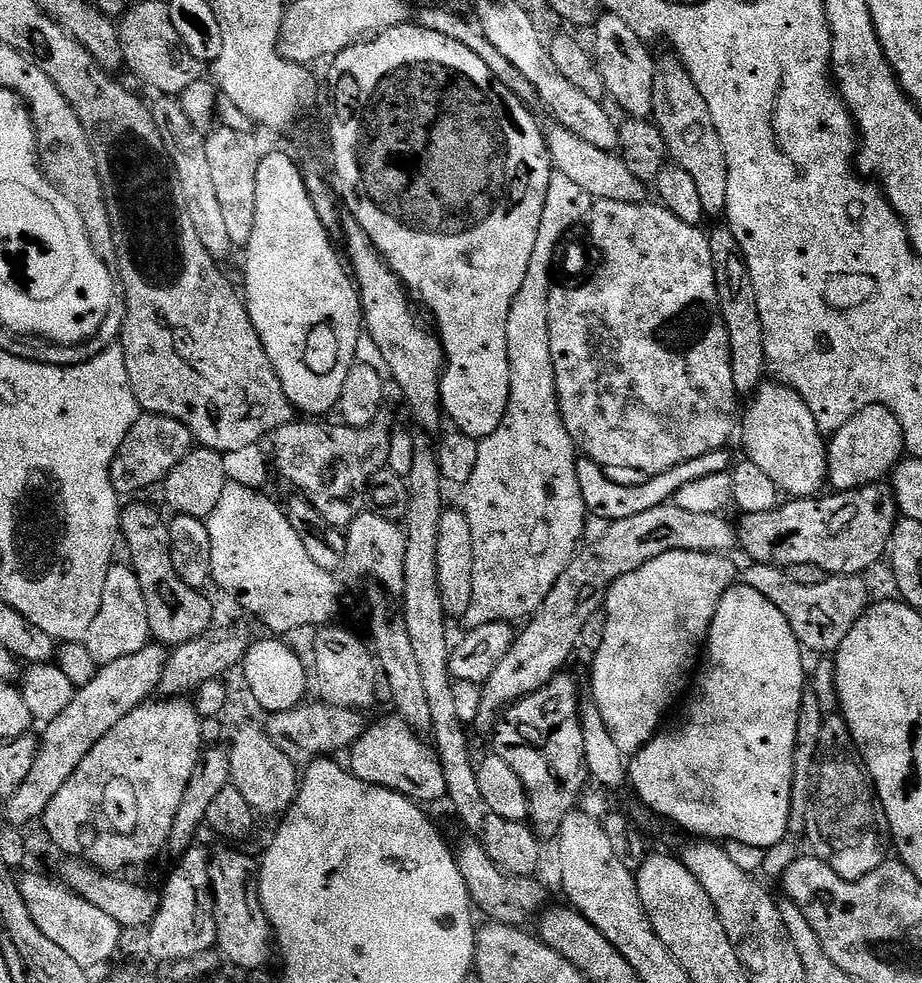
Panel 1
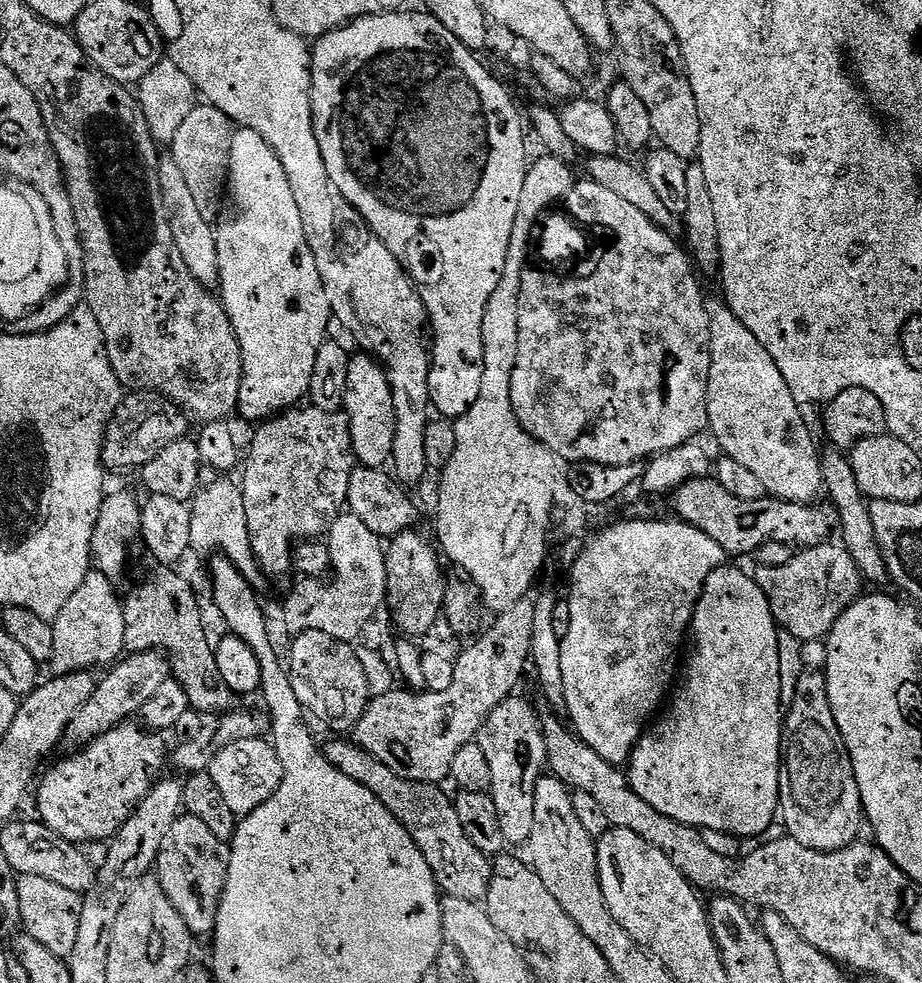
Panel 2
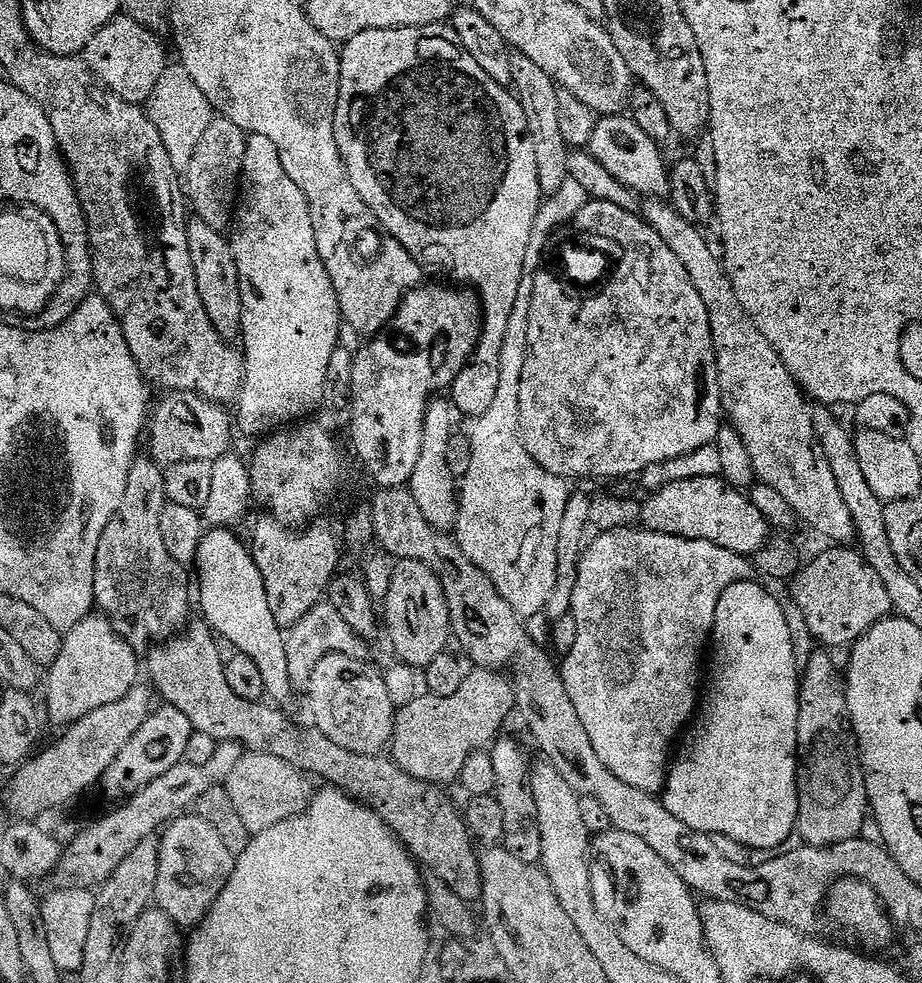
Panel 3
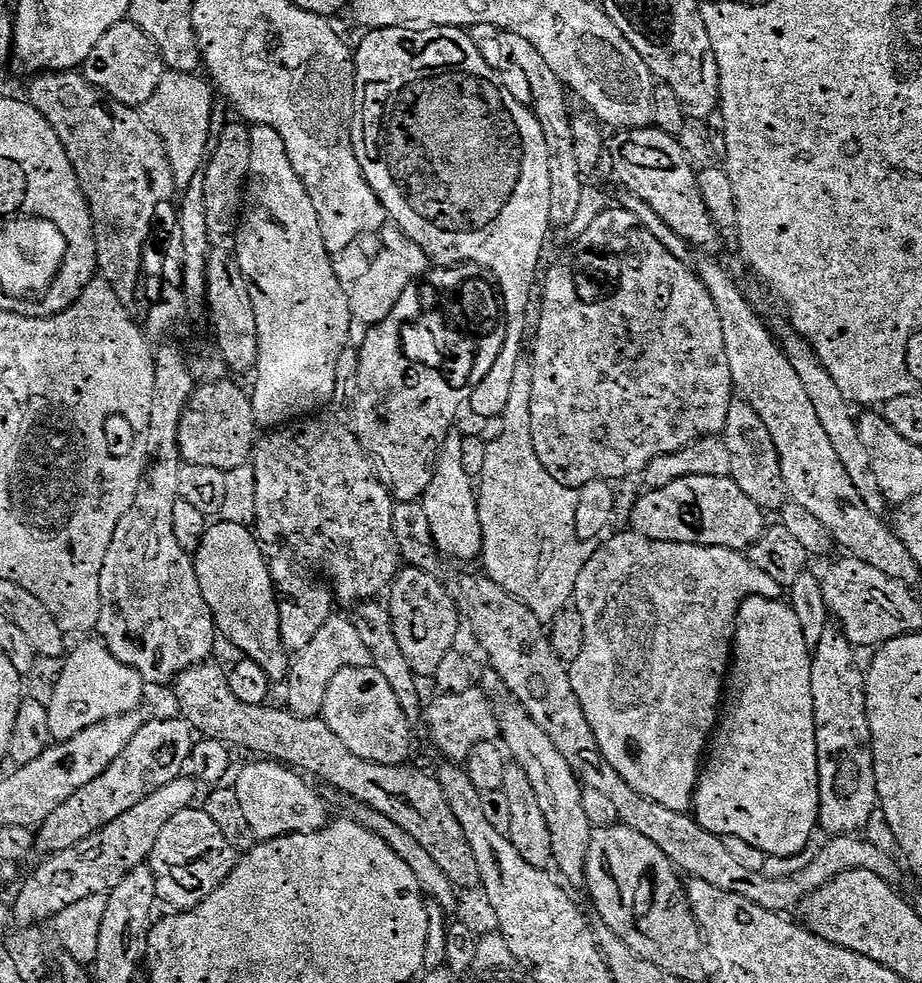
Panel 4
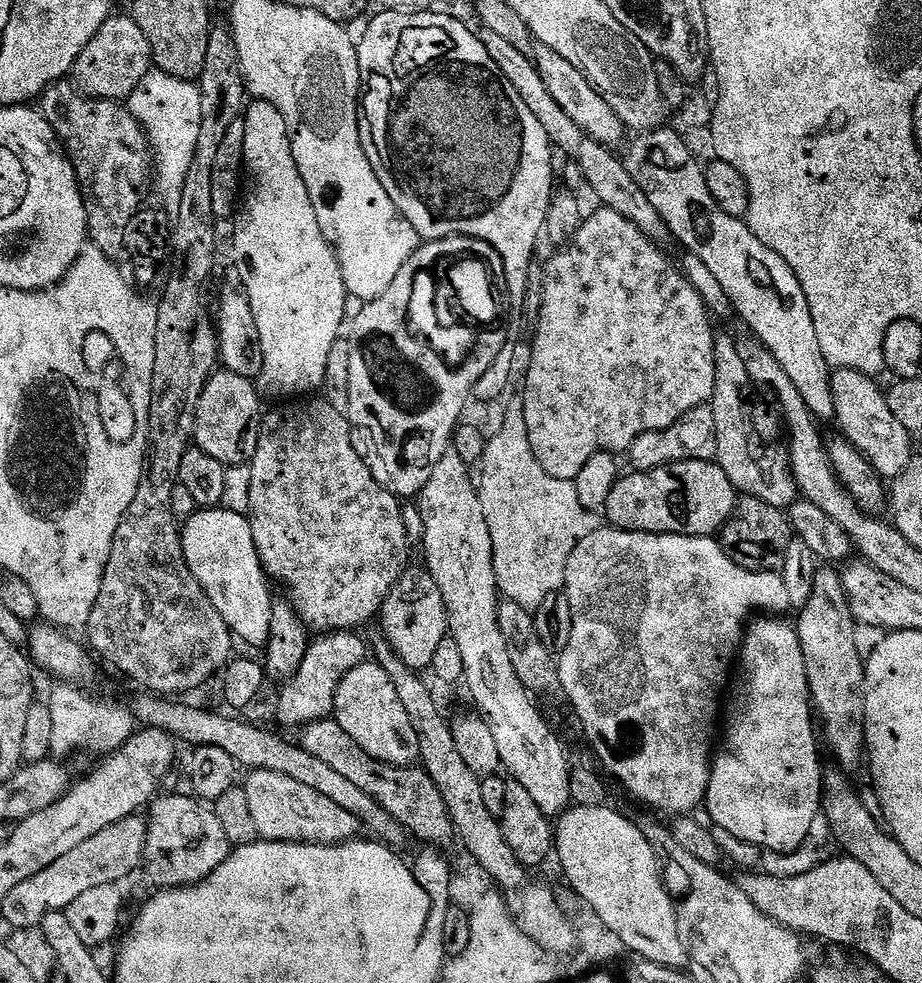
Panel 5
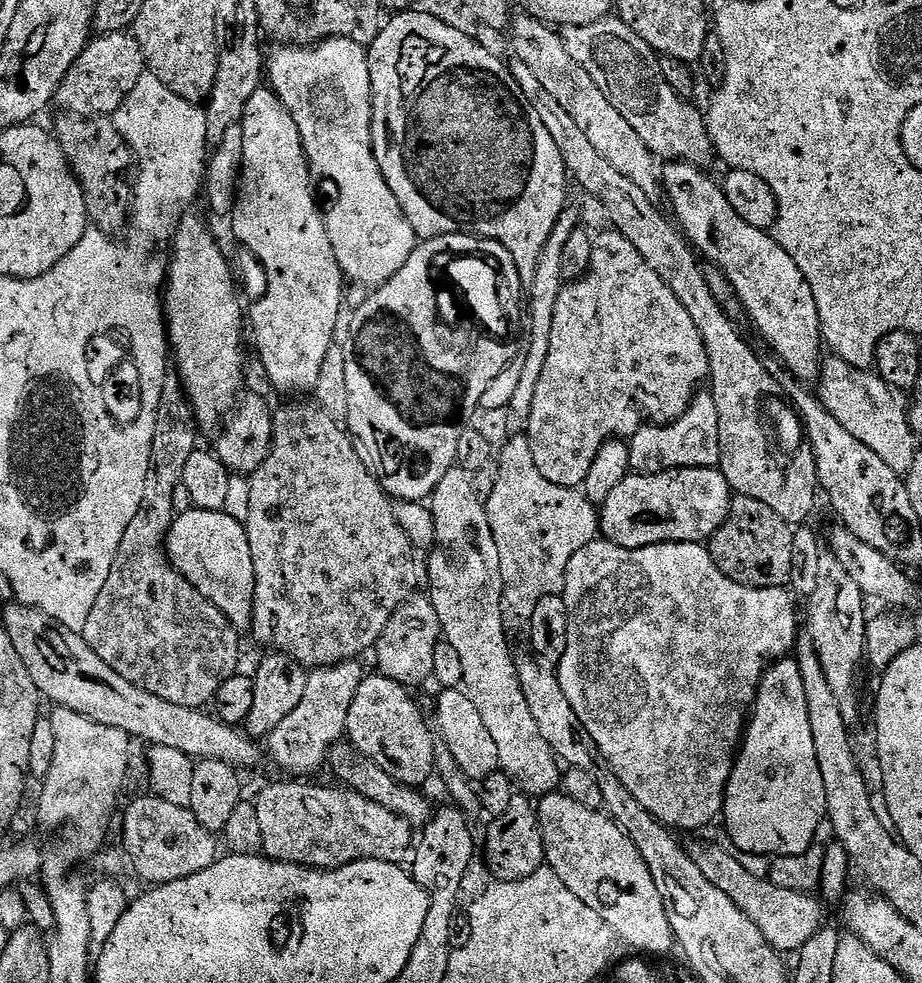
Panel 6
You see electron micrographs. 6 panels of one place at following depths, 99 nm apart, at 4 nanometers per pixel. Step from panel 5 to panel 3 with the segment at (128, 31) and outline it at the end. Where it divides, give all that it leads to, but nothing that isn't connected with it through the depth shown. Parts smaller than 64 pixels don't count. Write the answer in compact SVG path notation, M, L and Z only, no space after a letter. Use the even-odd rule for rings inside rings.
M121 14L92 39L82 56L97 80L106 85L114 95L131 104L144 106L152 99L158 82L169 67L168 56L164 53L160 40L157 33L143 28L128 15Z

